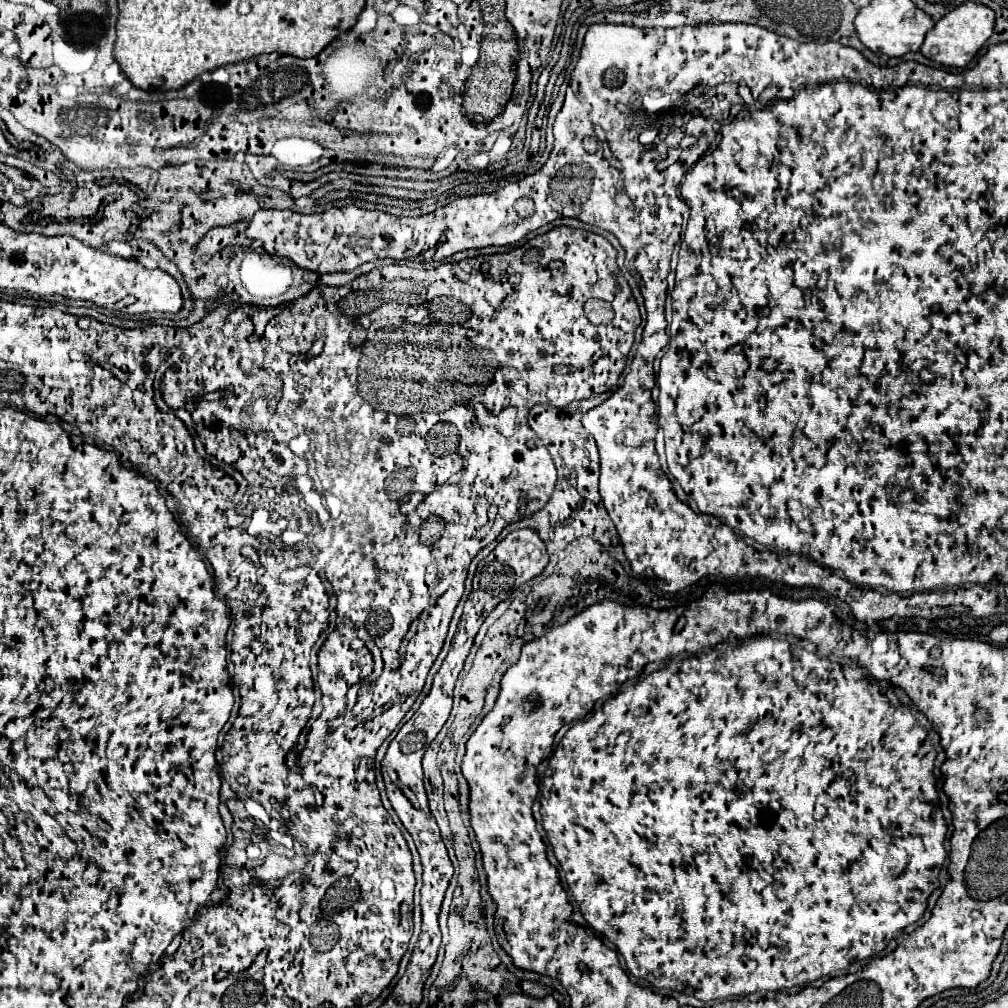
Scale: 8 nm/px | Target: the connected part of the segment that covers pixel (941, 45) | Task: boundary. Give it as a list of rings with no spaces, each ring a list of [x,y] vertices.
[[[965,1],[937,21],[937,25],[927,33],[921,45],[921,53],[945,67],[967,67],[979,53],[983,43],[993,35],[993,29],[995,29],[993,9],[989,9],[983,3]]]

